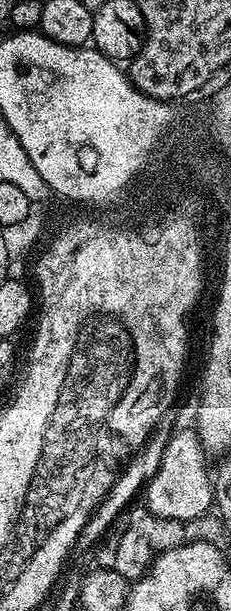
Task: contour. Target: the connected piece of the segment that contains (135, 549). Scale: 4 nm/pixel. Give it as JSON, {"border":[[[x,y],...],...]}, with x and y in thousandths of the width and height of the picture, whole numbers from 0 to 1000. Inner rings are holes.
{"border":[[[623,827],[541,836],[489,856],[489,871],[455,882],[437,903],[420,908],[433,926],[515,938],[537,948],[589,951],[628,943],[632,935],[662,926],[671,905],[736,902],[788,895],[844,882],[900,884],[922,869],[900,848],[874,846],[827,856],[779,856],[766,849],[697,849],[654,840]]]}

